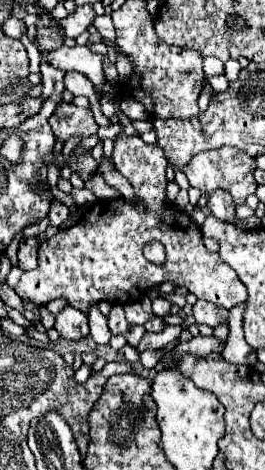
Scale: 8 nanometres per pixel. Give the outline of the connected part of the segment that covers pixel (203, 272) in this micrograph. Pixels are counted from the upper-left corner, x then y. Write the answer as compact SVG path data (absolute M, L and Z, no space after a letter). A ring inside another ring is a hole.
M118 135L112 159L118 161L118 171L134 187L138 201L126 201L124 197L98 201L76 225L46 239L38 251L38 267L22 275L16 293L36 305L46 305L48 301L62 297L68 305L88 313L90 307L100 301L110 301L114 305L142 301L146 293L168 281L186 287L198 299L216 303L224 309L244 303L248 293L238 275L222 263L218 253L204 247L200 227L176 205L168 203L168 161L160 145L148 145L140 135ZM152 239L158 239L166 247L166 263L162 267L146 261L142 255L144 245Z

